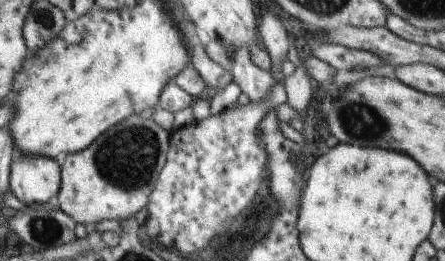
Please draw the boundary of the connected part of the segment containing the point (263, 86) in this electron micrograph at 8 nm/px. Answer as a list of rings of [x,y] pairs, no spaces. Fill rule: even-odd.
[[[246,45],[235,49],[230,71],[232,79],[248,96],[250,103],[266,101],[266,97],[272,93],[270,89],[274,89],[276,80],[270,72],[254,65],[254,61],[250,59],[250,49],[251,47]]]

